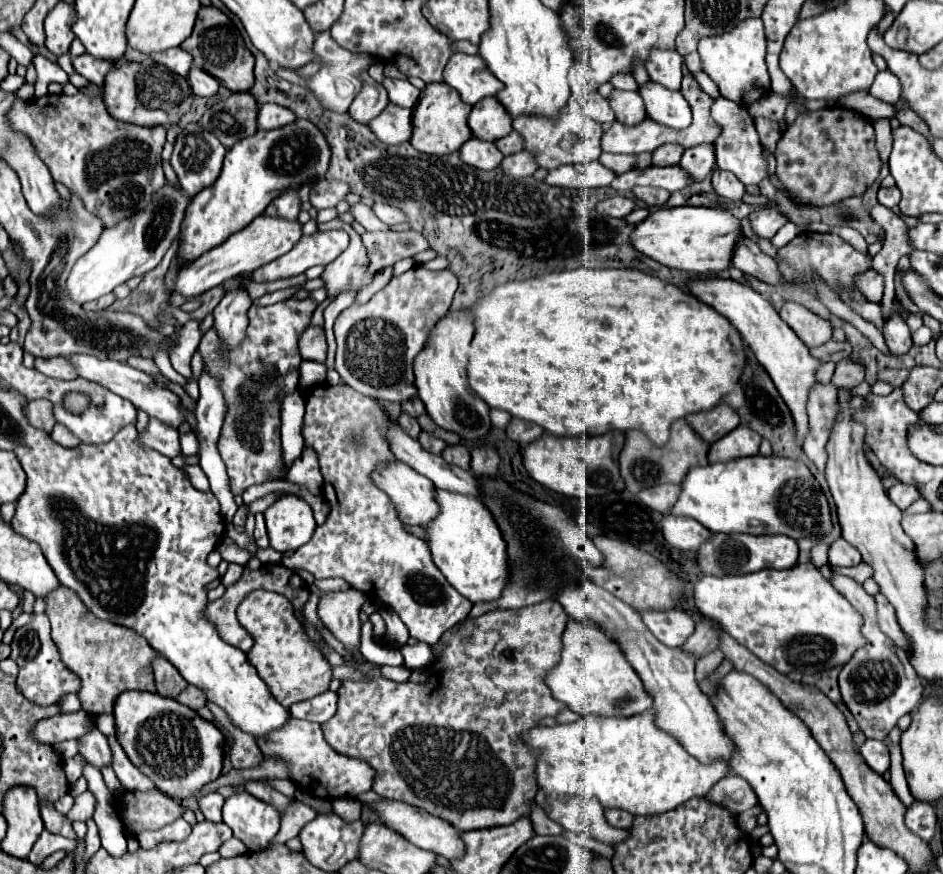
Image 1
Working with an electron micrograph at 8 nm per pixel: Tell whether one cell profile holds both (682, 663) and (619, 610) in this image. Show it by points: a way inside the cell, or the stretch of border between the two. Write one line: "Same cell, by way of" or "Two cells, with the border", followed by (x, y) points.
Same cell, by way of (680, 664)

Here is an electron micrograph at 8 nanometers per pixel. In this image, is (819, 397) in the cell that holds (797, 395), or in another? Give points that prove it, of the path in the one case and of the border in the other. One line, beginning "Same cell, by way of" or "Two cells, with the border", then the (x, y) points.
Two cells, with the border (803, 445), (804, 438), (808, 435), (809, 432), (806, 404), (808, 401), (809, 391), (811, 391), (811, 389), (815, 387), (817, 383)

